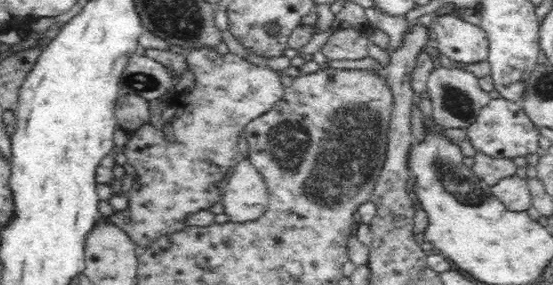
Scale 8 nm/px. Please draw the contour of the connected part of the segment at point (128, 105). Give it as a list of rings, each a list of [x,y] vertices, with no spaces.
[[[124,95],[117,100],[115,116],[118,128],[133,133],[150,121],[150,105],[148,100],[138,95]]]

